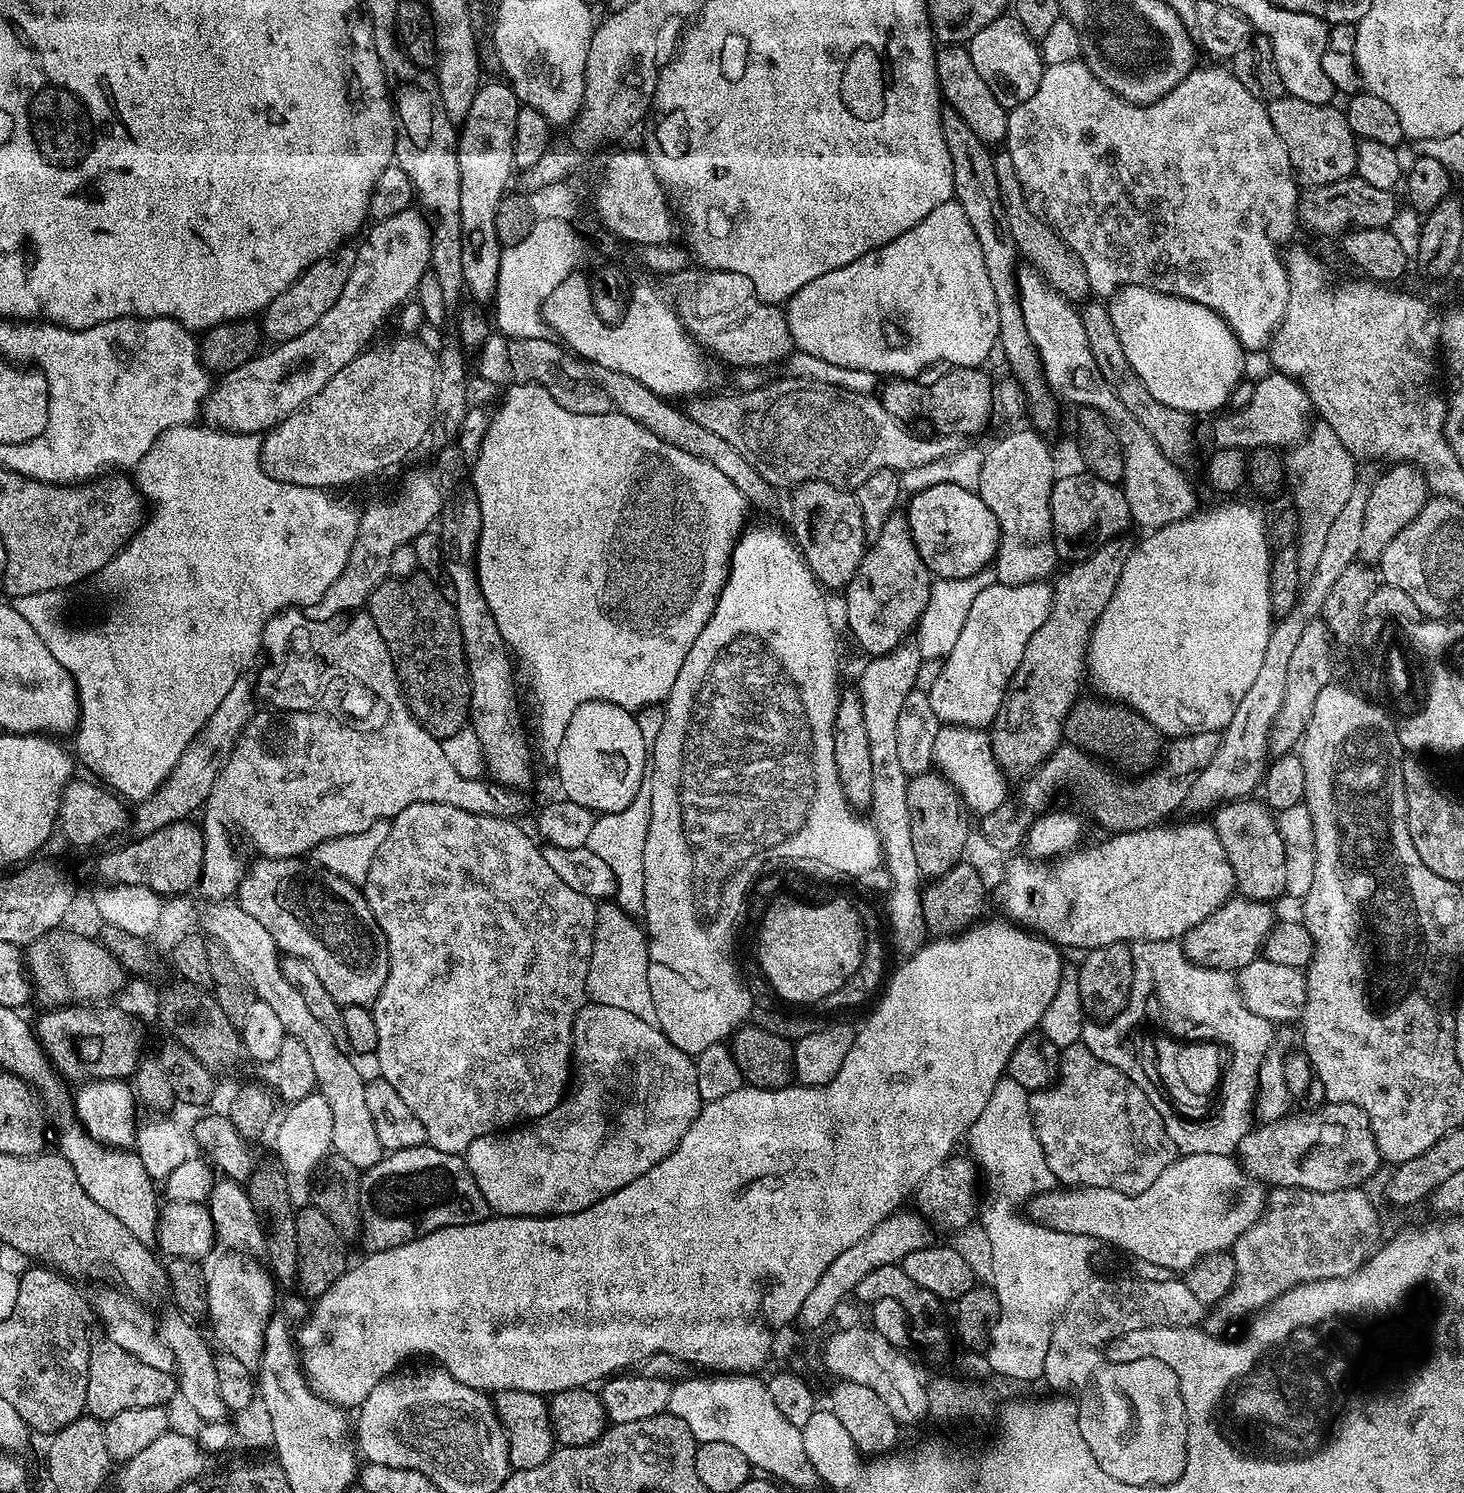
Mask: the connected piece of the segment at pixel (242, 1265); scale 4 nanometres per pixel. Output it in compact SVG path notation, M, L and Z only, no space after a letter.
M228 1258L216 1263L212 1270L207 1271L207 1317L212 1322L212 1330L215 1340L224 1348L224 1352L236 1358L238 1362L244 1364L249 1370L257 1369L259 1366L265 1329L272 1320L272 1310L274 1308L274 1294L276 1290L275 1281L263 1268L250 1266L246 1261L238 1258Z

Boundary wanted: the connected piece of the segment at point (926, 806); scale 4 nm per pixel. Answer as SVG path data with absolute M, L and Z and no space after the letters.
M929 770L911 777L906 790L906 810L910 810L910 842L914 846L914 862L918 862L921 877L935 878L946 874L956 864L961 863L964 847L968 844L968 819L964 802L956 787L939 771Z

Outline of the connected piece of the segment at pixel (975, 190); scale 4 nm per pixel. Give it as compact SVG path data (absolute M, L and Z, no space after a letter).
M951 106L941 107L942 138L946 138L946 150L950 150L950 162L954 170L954 190L952 195L956 203L966 210L966 218L970 218L970 226L974 226L974 234L978 234L978 246L982 246L982 258L986 258L986 274L990 277L990 286L994 286L994 298L998 302L998 322L1000 323L999 351L1004 351L1008 364L1012 367L1011 375L1020 385L1026 401L1026 416L1029 416L1031 427L1041 434L1056 424L1060 412L1056 409L1057 397L1048 383L1044 381L1044 371L1036 353L1034 342L1030 342L1030 334L1026 334L1026 322L1022 322L1020 299L1016 293L1016 274L1018 253L1008 233L1008 221L1004 218L1004 207L998 190L998 174L994 174L994 152L985 144L974 130Z

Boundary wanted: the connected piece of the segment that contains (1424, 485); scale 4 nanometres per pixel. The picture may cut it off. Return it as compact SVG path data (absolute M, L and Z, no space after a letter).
M1396 462L1388 466L1368 491L1359 555L1372 562L1379 561L1388 543L1418 516L1429 498L1428 483L1421 468L1407 462Z

